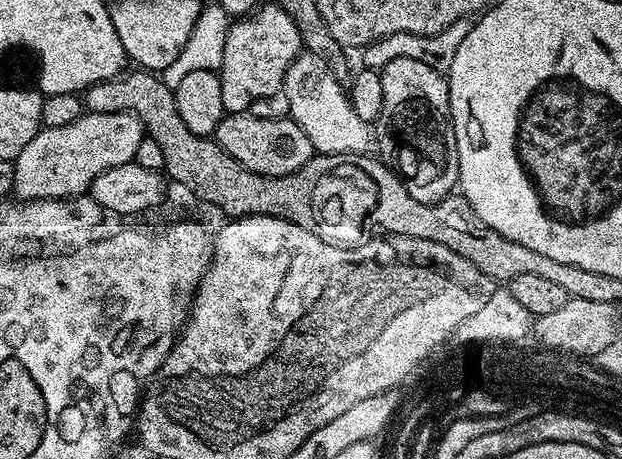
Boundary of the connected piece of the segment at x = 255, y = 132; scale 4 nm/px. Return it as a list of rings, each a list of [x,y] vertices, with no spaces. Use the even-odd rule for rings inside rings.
[[[228,113],[225,114],[224,120],[218,125],[215,133],[216,143],[230,157],[234,157],[234,161],[238,161],[241,167],[250,169],[259,175],[285,175],[286,173],[294,173],[302,165],[306,165],[306,161],[311,159],[314,152],[312,150],[312,142],[306,137],[306,133],[302,133],[302,129],[290,117],[284,119],[263,119],[260,115],[252,115],[253,113]]]

